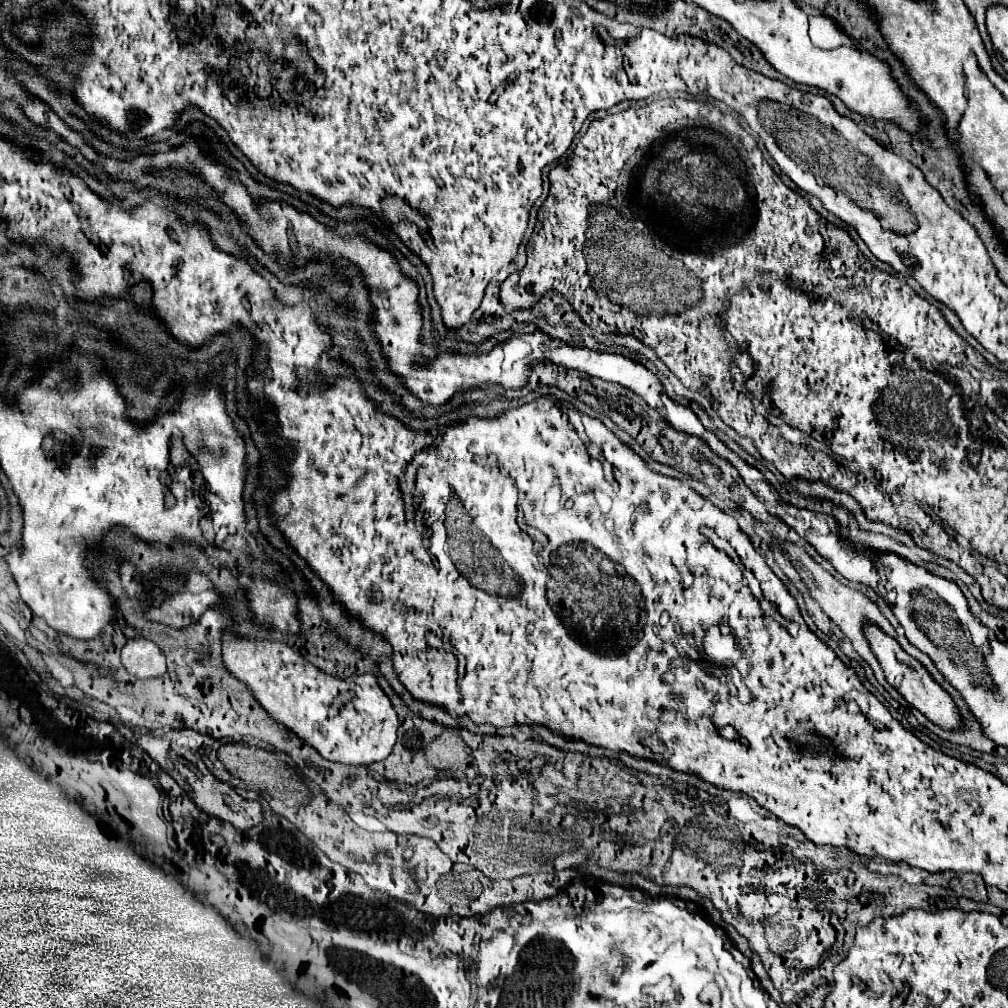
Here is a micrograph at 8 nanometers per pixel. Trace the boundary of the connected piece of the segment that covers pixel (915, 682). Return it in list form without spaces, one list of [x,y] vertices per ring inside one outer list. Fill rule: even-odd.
[[[865,625],[865,639],[869,641],[873,655],[881,663],[881,667],[885,671],[885,679],[891,687],[895,687],[913,707],[917,707],[923,715],[927,715],[939,727],[943,727],[943,729],[957,729],[959,727],[959,713],[957,713],[957,707],[951,701],[949,693],[943,691],[933,681],[933,677],[927,673],[927,669],[919,661],[915,661],[911,655],[907,655],[901,649],[901,645],[893,637],[889,637],[881,629],[877,629],[877,625]]]

